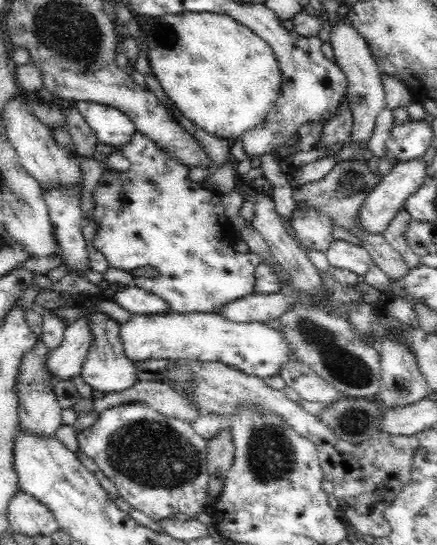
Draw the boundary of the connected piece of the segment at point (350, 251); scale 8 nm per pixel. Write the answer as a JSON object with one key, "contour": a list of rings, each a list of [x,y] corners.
{"contour":[[[334,240],[326,252],[329,264],[334,268],[346,269],[362,276],[366,274],[373,258],[369,250],[348,243],[344,240]]]}

